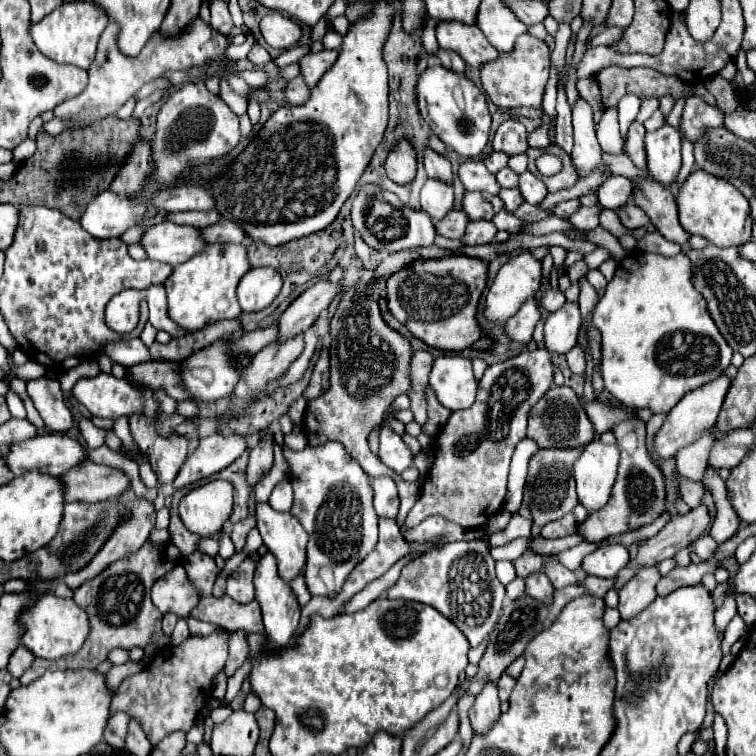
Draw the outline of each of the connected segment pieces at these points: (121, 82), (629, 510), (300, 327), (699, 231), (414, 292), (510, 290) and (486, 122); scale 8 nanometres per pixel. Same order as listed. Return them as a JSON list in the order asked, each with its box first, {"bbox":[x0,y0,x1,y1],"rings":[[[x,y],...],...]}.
[{"bbox":[53,18,269,130],"rings":[[[197,18],[195,22],[191,22],[189,30],[183,30],[181,36],[177,38],[163,38],[159,32],[153,34],[153,38],[147,42],[147,46],[143,48],[139,58],[127,58],[123,54],[119,54],[117,46],[115,46],[115,26],[109,24],[105,28],[105,32],[101,34],[99,46],[97,46],[97,56],[89,68],[89,84],[87,88],[75,96],[69,98],[65,102],[61,102],[59,106],[55,106],[53,114],[57,118],[63,118],[69,122],[69,130],[77,130],[83,126],[91,126],[93,122],[99,122],[111,114],[115,114],[143,84],[159,78],[163,72],[167,70],[191,70],[191,68],[203,68],[201,78],[219,78],[219,80],[227,80],[231,90],[247,100],[257,100],[259,106],[269,102],[269,90],[267,88],[253,88],[249,86],[243,78],[239,70],[233,70],[231,66],[235,62],[231,62],[229,58],[225,58],[229,40],[227,36],[219,34],[217,30],[213,30],[211,26],[203,24],[201,18]]]},{"bbox":[577,420,665,544],"rings":[[[625,420],[613,426],[611,430],[617,438],[617,448],[621,452],[621,460],[619,460],[619,474],[611,492],[611,502],[607,502],[607,506],[603,510],[599,510],[599,514],[591,514],[583,524],[579,524],[577,534],[591,544],[601,544],[603,540],[617,536],[617,534],[625,534],[625,532],[633,532],[641,526],[651,524],[655,518],[661,516],[661,512],[665,510],[665,476],[661,474],[661,470],[657,466],[653,466],[651,458],[647,456],[645,450],[645,422],[643,420]]]},{"bbox":[279,280,341,340],"rings":[[[321,280],[297,296],[279,318],[279,340],[287,340],[299,332],[305,332],[319,318],[319,314],[329,308],[341,290],[341,282],[333,284],[333,280]]]},{"bbox":[677,170,751,246],"rings":[[[695,170],[681,184],[677,194],[679,222],[689,234],[707,238],[715,246],[743,246],[751,240],[751,218],[747,198],[727,180],[717,178],[705,170]]]},{"bbox":[387,256,487,350],"rings":[[[469,256],[415,260],[387,278],[387,308],[407,330],[437,350],[463,350],[481,338],[475,320],[479,296],[485,288],[487,262]]]},{"bbox":[485,252,541,324],"rings":[[[523,252],[501,266],[485,298],[485,320],[505,324],[525,300],[533,298],[541,282],[541,262]]]},{"bbox":[417,66,491,158],"rings":[[[443,66],[427,68],[419,76],[419,82],[417,82],[417,104],[419,104],[421,118],[429,124],[431,132],[439,140],[443,140],[447,148],[455,150],[459,156],[463,156],[463,158],[477,158],[483,152],[483,148],[487,146],[489,130],[491,130],[491,114],[487,110],[487,100],[485,100],[485,94],[471,80],[467,80],[465,76],[455,74],[455,72],[447,70],[447,68],[443,68]]]}]

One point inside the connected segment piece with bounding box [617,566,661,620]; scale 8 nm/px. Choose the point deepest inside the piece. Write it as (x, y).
(639, 592)

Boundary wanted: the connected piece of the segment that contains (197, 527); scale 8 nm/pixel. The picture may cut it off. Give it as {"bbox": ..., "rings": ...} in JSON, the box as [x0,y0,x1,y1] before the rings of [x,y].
{"bbox":[179,480,233,536],"rings":[[[213,480],[179,500],[179,518],[199,536],[215,536],[233,510],[233,484]]]}

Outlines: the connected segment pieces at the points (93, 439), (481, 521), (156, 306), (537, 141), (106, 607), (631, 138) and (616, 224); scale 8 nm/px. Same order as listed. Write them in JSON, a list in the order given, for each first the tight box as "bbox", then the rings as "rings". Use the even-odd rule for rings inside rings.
[{"bbox":[79,418,113,448],"rings":[[[81,418],[81,420],[79,420],[79,428],[81,428],[81,434],[83,434],[83,438],[85,438],[85,442],[87,442],[89,448],[99,448],[99,446],[103,446],[105,440],[107,440],[107,434],[113,432],[113,430],[101,430],[101,428],[97,428],[97,426],[95,426],[91,420],[87,420],[87,418]]]},{"bbox":[405,346,551,528],"rings":[[[539,346],[535,352],[523,352],[505,362],[493,364],[479,380],[477,398],[471,408],[453,412],[435,440],[435,464],[429,470],[421,498],[407,514],[405,526],[417,526],[427,516],[439,514],[463,528],[483,528],[489,514],[501,506],[507,492],[509,462],[515,446],[525,438],[531,406],[551,388],[551,354]],[[499,498],[499,504],[493,500]]]},{"bbox":[145,284,179,338],"rings":[[[153,284],[145,290],[145,300],[149,304],[149,322],[159,330],[167,330],[173,338],[179,338],[179,330],[171,326],[171,320],[167,318],[167,298],[163,284]]]},{"bbox":[529,120,555,148],"rings":[[[547,120],[547,122],[543,122],[539,128],[535,128],[531,134],[529,134],[529,146],[531,148],[547,148],[549,146],[549,132],[551,132],[551,128],[553,128],[555,124],[551,122],[551,120]]]},{"bbox":[69,542,181,670],"rings":[[[145,542],[137,554],[131,554],[111,564],[95,580],[89,580],[83,586],[79,586],[75,590],[73,600],[77,606],[81,606],[87,612],[91,628],[83,648],[77,654],[69,656],[69,668],[93,670],[117,646],[127,650],[131,650],[133,646],[145,646],[145,644],[157,644],[159,648],[169,646],[171,638],[165,636],[161,630],[163,614],[153,606],[149,594],[153,584],[161,576],[165,576],[173,566],[177,566],[177,562],[181,562],[181,554],[171,542],[165,542],[159,546],[151,546],[149,542]]]},{"bbox":[627,122,647,168],"rings":[[[633,122],[629,126],[629,134],[627,134],[627,154],[629,154],[631,162],[637,168],[647,168],[647,158],[645,158],[645,128],[643,128],[643,124]]]},{"bbox":[601,210,629,238],"rings":[[[603,210],[603,214],[601,214],[601,226],[605,226],[605,228],[611,230],[611,232],[615,232],[615,238],[619,238],[619,236],[623,236],[623,234],[629,232],[629,230],[619,222],[619,218],[617,218],[617,214],[615,214],[613,210]]]}]

